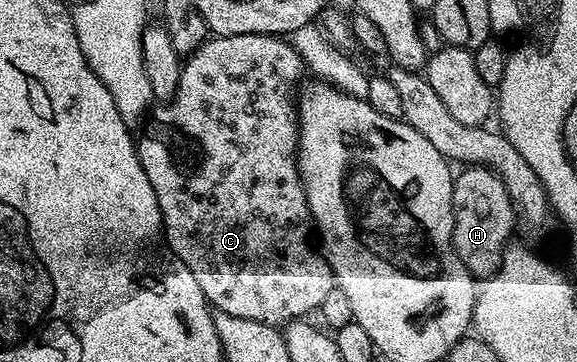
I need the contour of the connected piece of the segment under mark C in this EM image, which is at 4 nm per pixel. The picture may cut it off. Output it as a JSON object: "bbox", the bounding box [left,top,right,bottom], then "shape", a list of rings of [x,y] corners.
{"bbox":[135,33,335,327],"shape":[[[252,33],[251,35],[227,35],[219,37],[216,35],[210,36],[195,50],[189,54],[184,62],[181,78],[179,79],[179,87],[175,91],[175,95],[169,102],[161,103],[152,110],[153,122],[145,129],[145,134],[142,137],[136,138],[135,144],[137,154],[139,155],[139,163],[143,163],[143,171],[147,171],[147,180],[151,182],[151,191],[155,191],[155,199],[159,203],[159,211],[161,212],[161,228],[165,238],[165,244],[169,247],[169,252],[174,253],[177,258],[183,263],[187,263],[187,271],[191,271],[191,275],[195,275],[195,279],[199,282],[199,287],[203,287],[203,295],[209,301],[210,306],[217,313],[226,313],[227,315],[235,315],[239,319],[255,319],[259,323],[267,323],[274,327],[284,327],[291,321],[305,319],[310,316],[309,312],[320,310],[323,299],[327,299],[327,295],[335,287],[333,280],[333,272],[327,263],[324,253],[320,248],[315,247],[309,242],[309,233],[311,237],[311,218],[309,215],[309,204],[305,198],[305,188],[301,182],[301,172],[297,169],[297,111],[295,108],[295,93],[289,90],[289,81],[297,81],[301,77],[301,72],[305,73],[307,66],[301,59],[301,54],[297,53],[293,44],[291,44],[284,36],[270,35],[267,33]]]}

